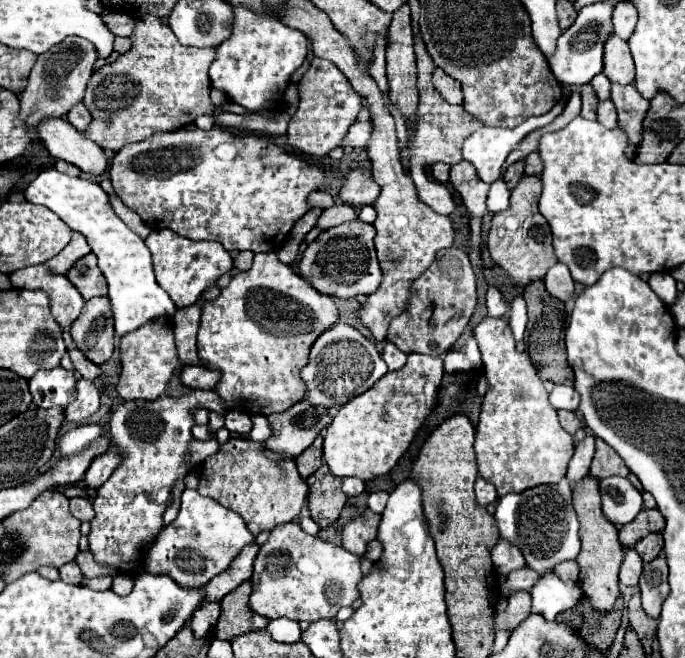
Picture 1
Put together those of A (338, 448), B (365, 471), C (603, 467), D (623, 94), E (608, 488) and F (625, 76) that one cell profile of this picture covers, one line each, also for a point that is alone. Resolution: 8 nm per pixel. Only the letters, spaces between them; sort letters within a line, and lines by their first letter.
A B
C
D
E
F

